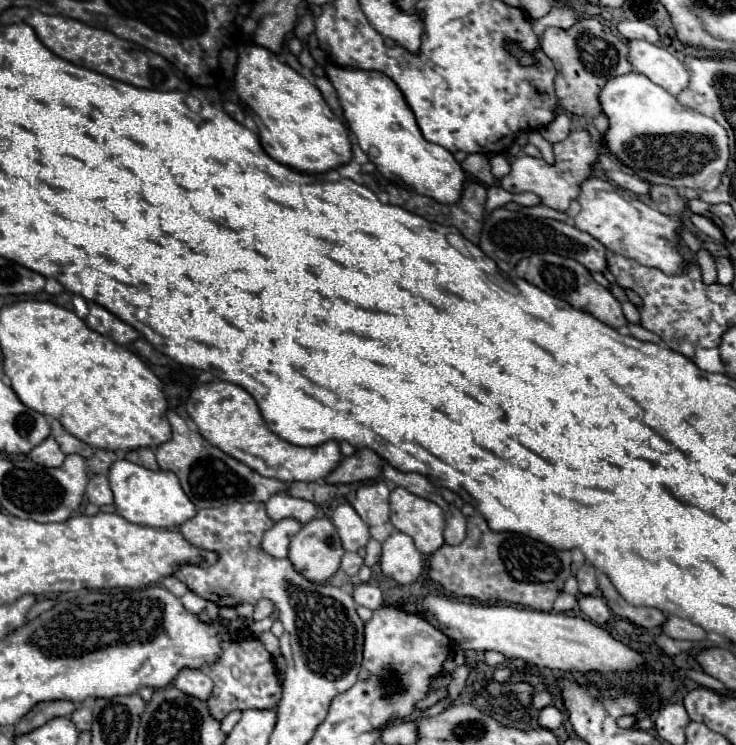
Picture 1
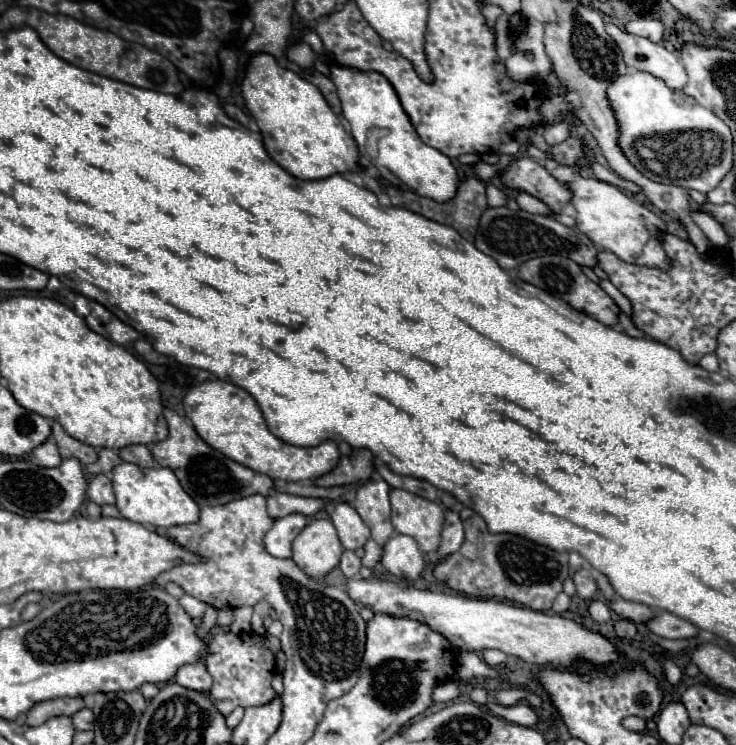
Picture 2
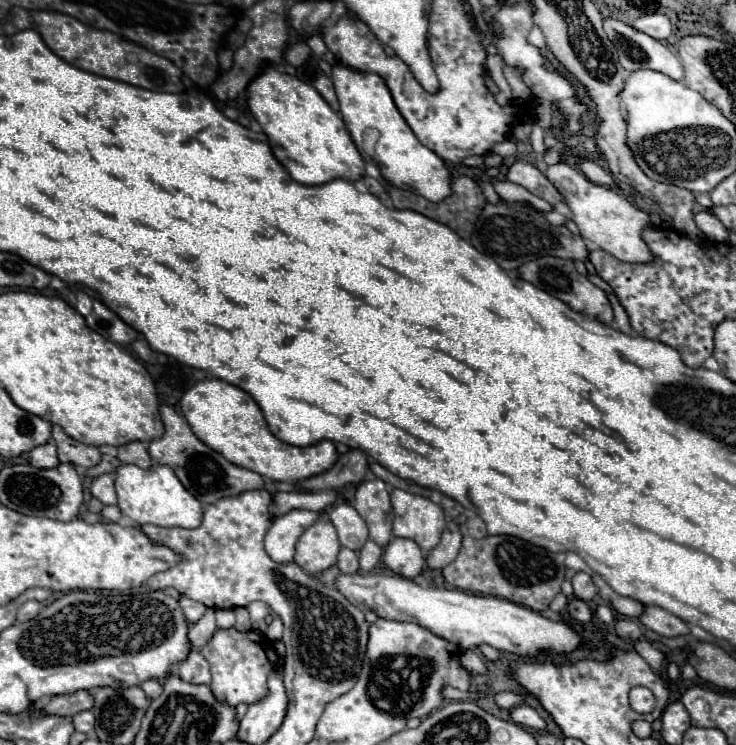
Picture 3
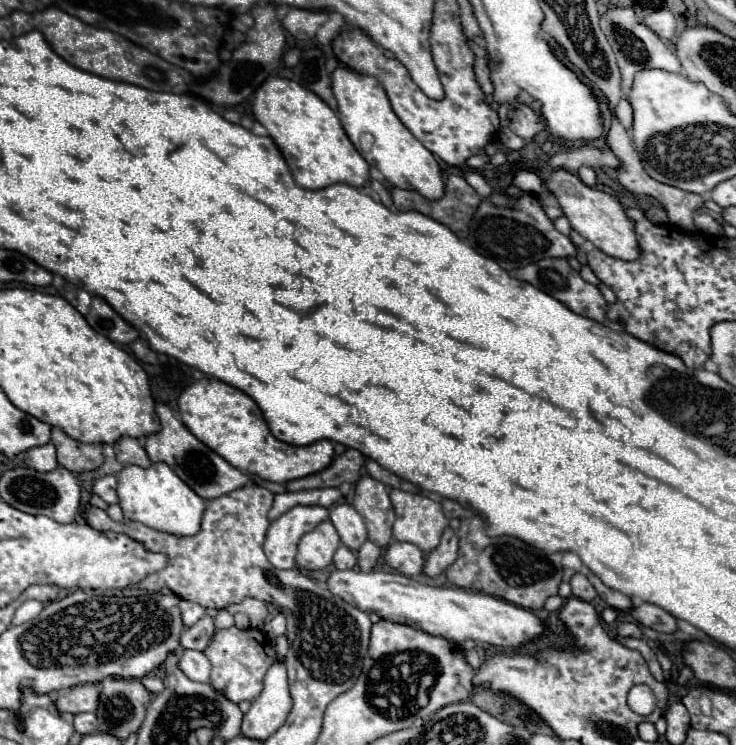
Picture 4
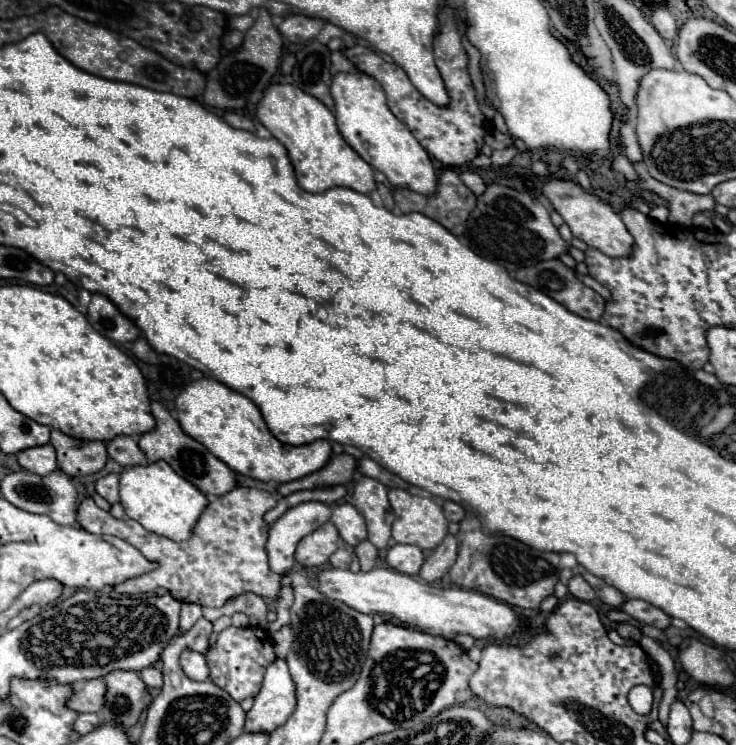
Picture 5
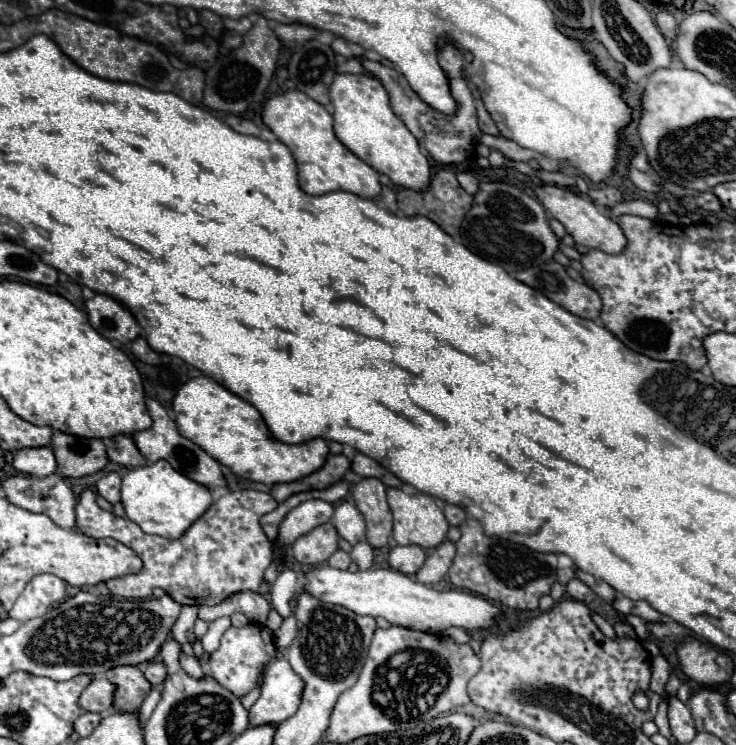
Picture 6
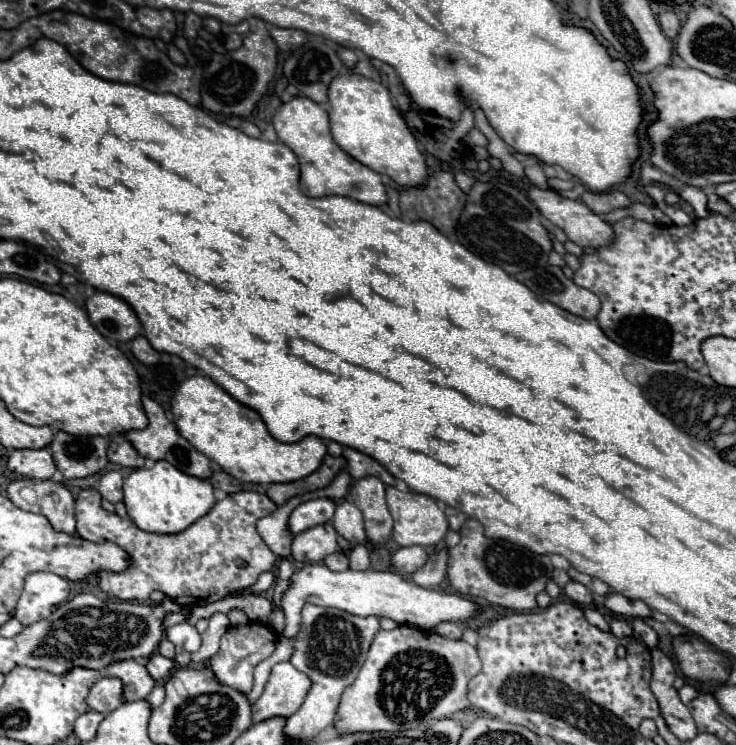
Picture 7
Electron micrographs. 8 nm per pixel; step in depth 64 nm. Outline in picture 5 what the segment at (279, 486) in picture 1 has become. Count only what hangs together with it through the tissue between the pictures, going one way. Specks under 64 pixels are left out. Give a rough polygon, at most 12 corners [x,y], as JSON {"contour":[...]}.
{"contour":[[160,402],[156,428],[138,446],[148,462],[166,460],[204,494],[222,496],[234,474],[186,436]]}

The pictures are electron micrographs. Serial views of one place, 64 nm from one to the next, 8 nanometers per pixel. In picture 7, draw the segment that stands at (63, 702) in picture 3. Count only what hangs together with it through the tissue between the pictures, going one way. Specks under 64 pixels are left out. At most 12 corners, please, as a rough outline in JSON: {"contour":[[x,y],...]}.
{"contour":[[98,680],[88,706],[102,714],[124,702],[122,680]]}

